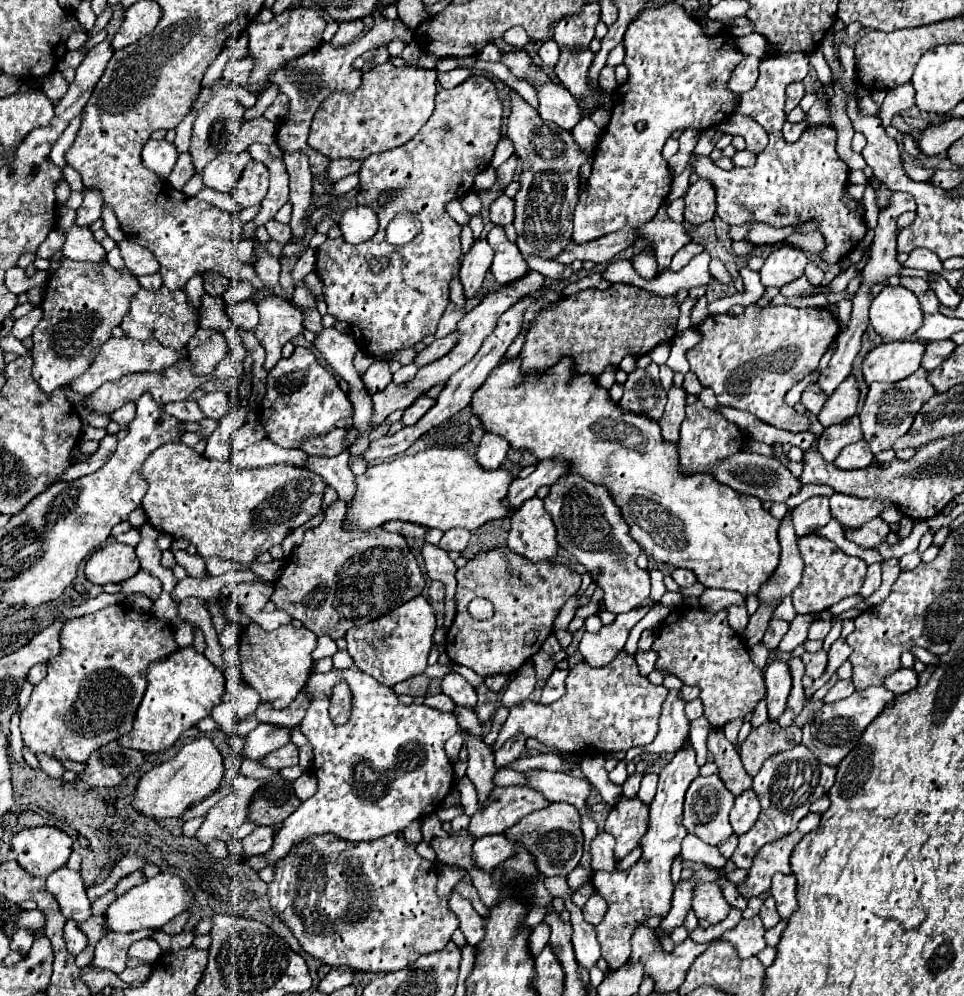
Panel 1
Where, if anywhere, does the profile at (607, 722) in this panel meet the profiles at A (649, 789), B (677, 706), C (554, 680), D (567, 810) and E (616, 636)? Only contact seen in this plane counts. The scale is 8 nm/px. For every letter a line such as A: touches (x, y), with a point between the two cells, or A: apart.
A: apart
B: touches (657, 722)
C: touches (561, 695)
D: apart
E: touches (603, 665)

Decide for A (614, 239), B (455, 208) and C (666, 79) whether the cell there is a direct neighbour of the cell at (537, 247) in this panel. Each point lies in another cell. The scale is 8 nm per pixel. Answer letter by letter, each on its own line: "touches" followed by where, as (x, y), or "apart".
A: touches (562, 250)
B: apart
C: touches (572, 216)

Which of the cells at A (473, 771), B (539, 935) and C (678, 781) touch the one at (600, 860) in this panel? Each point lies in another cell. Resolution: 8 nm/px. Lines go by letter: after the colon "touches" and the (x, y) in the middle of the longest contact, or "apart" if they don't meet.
A: apart
B: apart
C: touches (605, 870)

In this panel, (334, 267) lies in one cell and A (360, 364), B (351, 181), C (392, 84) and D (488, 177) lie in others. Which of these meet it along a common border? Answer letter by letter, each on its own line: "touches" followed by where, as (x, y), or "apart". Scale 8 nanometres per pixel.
A: touches (366, 352)
B: touches (359, 180)
C: touches (411, 137)
D: touches (475, 176)

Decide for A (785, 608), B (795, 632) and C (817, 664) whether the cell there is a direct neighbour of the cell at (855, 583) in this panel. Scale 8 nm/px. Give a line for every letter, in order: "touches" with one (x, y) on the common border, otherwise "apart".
A: touches (793, 604)
B: touches (806, 613)
C: apart

